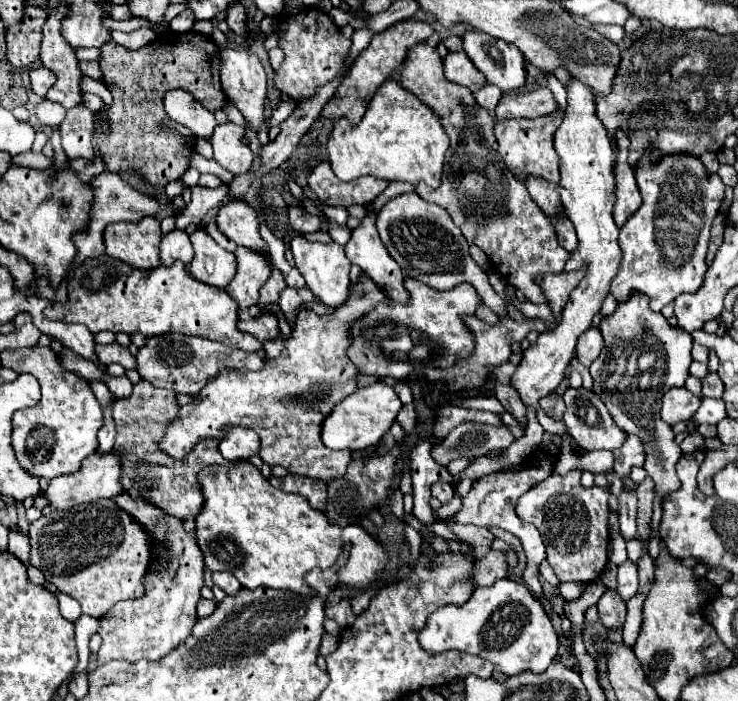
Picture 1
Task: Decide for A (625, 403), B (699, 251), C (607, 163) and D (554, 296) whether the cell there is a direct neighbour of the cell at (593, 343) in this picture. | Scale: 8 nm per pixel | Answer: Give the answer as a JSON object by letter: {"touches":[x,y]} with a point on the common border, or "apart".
{"A":{"touches":[602,346]},"B":"apart","C":{"touches":[579,337]},"D":"apart"}

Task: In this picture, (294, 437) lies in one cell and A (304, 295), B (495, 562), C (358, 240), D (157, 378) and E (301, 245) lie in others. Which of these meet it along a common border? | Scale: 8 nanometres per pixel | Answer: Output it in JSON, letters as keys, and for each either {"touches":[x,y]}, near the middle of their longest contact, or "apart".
{"A":{"touches":[296,319]},"B":"apart","C":{"touches":[376,285]},"D":{"touches":[230,369]},"E":{"touches":[345,299]}}

